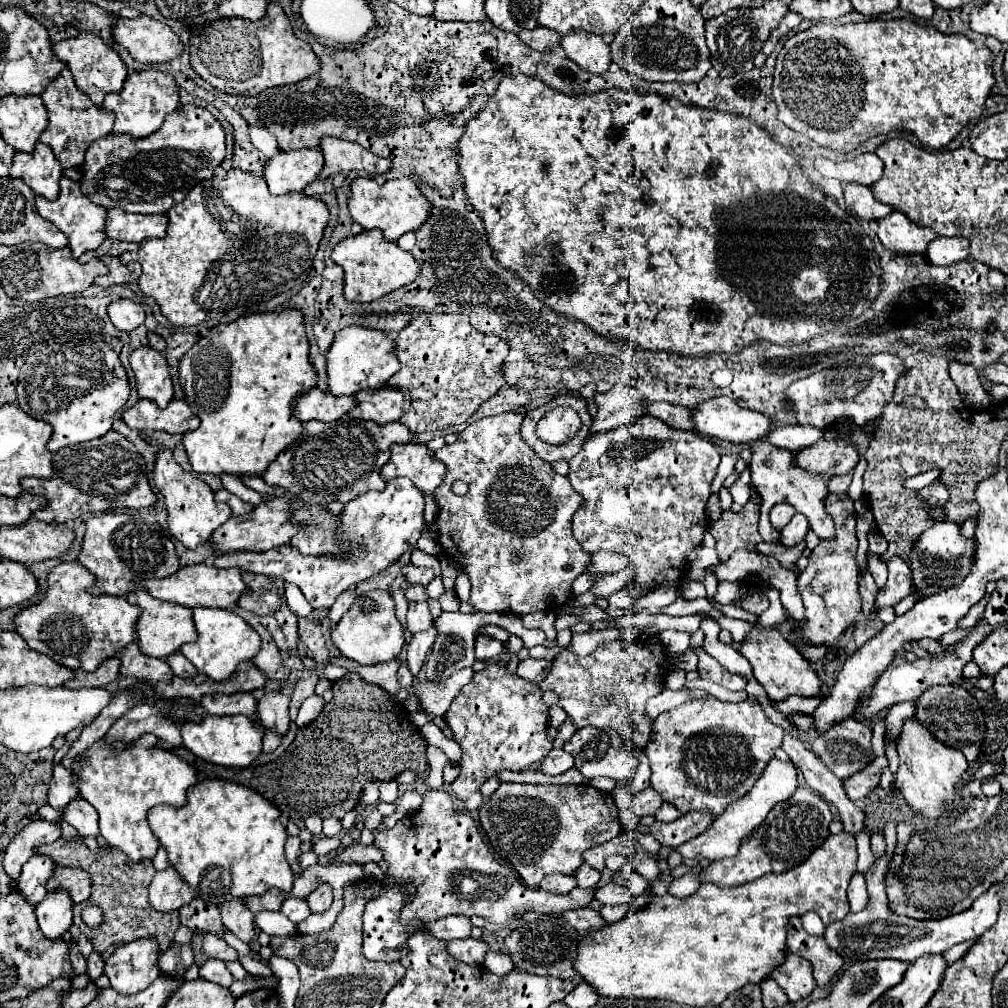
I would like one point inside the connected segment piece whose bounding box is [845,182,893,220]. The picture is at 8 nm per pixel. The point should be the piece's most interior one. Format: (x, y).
(859, 199)

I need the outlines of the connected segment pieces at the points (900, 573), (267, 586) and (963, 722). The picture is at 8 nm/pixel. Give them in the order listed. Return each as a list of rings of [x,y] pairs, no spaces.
[[[893,556],[889,562],[889,578],[887,584],[877,594],[877,608],[895,606],[905,596],[909,596],[909,566],[903,558]]]
[[[243,572],[243,580],[247,584],[247,592],[241,594],[237,606],[249,610],[253,614],[275,614],[281,606],[279,590],[273,580],[265,580],[265,576],[255,576]]]
[[[947,684],[947,686],[931,686],[915,700],[915,716],[921,726],[925,726],[939,742],[949,748],[955,748],[965,754],[969,766],[975,764],[981,752],[981,744],[985,740],[987,724],[983,716],[983,708],[977,698],[963,686]]]

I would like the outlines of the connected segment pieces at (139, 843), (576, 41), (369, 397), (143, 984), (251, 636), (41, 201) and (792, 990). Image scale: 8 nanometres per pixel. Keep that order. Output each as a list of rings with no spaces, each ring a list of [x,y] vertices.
[[[143,734],[141,740],[119,750],[99,740],[99,744],[93,744],[87,754],[81,754],[71,768],[81,798],[85,798],[99,814],[101,836],[111,846],[125,852],[133,862],[153,858],[159,848],[159,840],[149,828],[147,812],[155,804],[183,806],[187,788],[197,782],[197,772],[171,750],[159,748],[157,742],[159,738],[155,734]]]
[[[573,30],[563,36],[561,46],[567,58],[577,62],[587,72],[603,74],[605,70],[609,70],[611,54],[609,54],[609,44],[603,40],[603,36],[583,30]]]
[[[395,388],[361,390],[355,394],[357,406],[351,410],[353,418],[373,420],[375,424],[389,424],[399,420],[409,410],[409,394]]]
[[[153,936],[139,938],[135,942],[129,942],[129,944],[117,948],[117,952],[111,954],[111,958],[105,962],[103,972],[111,980],[111,986],[117,992],[121,992],[121,994],[141,992],[143,988],[147,988],[149,984],[153,984],[153,980],[161,974],[159,972],[159,966],[157,966],[157,958],[159,958],[157,940],[153,940]]]
[[[197,606],[193,608],[193,622],[197,630],[197,642],[195,644],[185,644],[179,650],[187,656],[187,660],[205,676],[211,680],[229,680],[229,676],[235,672],[239,662],[253,660],[253,656],[259,652],[261,638],[253,628],[241,620],[241,616],[229,612],[229,610],[215,610],[215,608],[203,608]]]
[[[61,178],[61,192],[57,200],[47,200],[43,196],[37,196],[37,210],[39,214],[53,222],[67,238],[69,238],[69,248],[73,252],[73,258],[79,258],[87,250],[97,250],[105,236],[105,220],[107,220],[107,210],[99,204],[93,204],[79,188],[79,182],[73,182],[69,178]]]
[[[787,952],[785,964],[781,964],[777,970],[771,972],[771,978],[785,990],[789,1002],[799,1002],[807,998],[817,986],[813,980],[809,960],[793,956],[791,952]]]

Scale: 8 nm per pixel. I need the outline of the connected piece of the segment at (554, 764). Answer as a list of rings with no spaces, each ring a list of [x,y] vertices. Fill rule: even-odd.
[[[553,748],[553,750],[547,754],[547,758],[541,762],[539,770],[541,770],[543,774],[555,776],[555,774],[567,772],[567,770],[573,768],[573,766],[575,766],[573,756],[569,756],[569,754],[567,754],[565,750],[561,750],[561,748]]]

